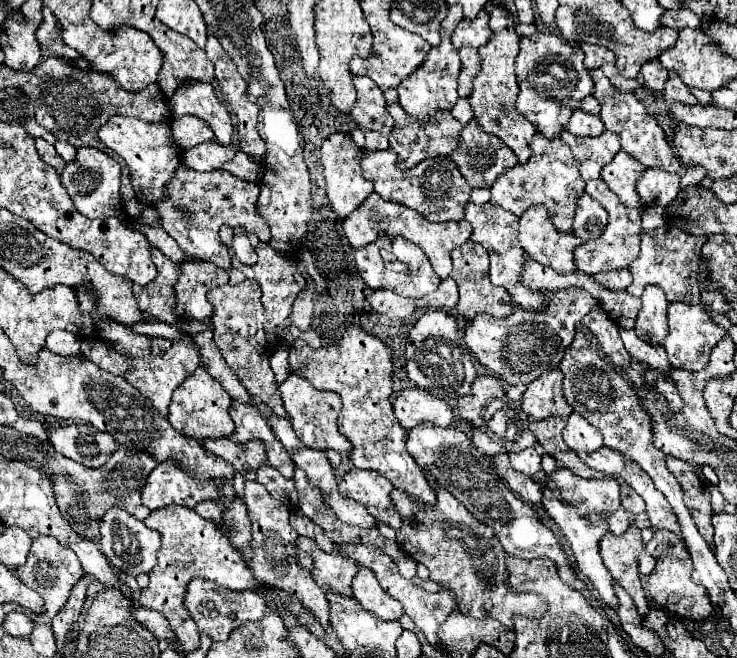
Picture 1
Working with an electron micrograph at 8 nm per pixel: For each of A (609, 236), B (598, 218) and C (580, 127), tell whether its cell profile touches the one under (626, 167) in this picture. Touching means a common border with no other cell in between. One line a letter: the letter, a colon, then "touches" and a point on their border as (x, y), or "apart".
A: touches (617, 195)
B: apart
C: apart

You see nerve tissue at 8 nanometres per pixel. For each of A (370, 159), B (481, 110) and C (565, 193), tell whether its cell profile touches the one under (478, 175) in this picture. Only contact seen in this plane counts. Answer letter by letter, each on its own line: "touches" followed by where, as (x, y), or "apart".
A: touches (460, 172)
B: touches (499, 138)
C: touches (501, 174)

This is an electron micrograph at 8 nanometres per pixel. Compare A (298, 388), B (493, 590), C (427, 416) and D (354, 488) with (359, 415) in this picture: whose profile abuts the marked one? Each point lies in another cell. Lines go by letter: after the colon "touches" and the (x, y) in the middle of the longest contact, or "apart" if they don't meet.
A: touches (340, 406)
B: touches (406, 495)
C: touches (395, 415)
D: touches (377, 474)

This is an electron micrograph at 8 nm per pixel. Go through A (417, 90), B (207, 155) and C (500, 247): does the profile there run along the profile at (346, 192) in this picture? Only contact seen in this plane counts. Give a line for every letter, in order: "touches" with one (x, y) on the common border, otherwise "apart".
A: apart
B: apart
C: apart

